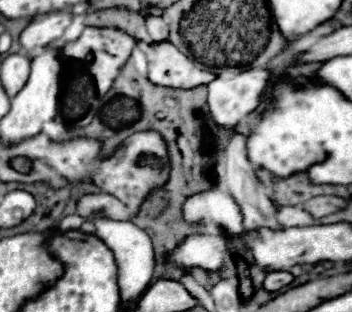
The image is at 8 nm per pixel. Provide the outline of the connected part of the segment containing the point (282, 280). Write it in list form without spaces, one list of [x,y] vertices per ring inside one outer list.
[[[284,270],[282,272],[270,272],[264,280],[264,290],[266,292],[278,292],[284,286],[288,286],[292,280],[294,280],[294,276],[290,272],[284,272]]]

